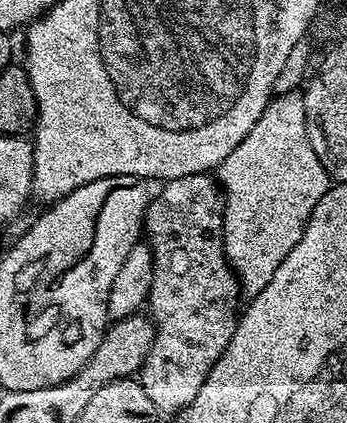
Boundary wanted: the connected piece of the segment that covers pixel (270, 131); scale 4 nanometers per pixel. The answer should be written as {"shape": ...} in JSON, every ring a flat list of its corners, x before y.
{"shape":[[299,91,279,93,273,97,258,123,250,128,246,140,242,140,242,144,238,144,238,148,234,148,234,152,230,152,219,166,218,181,224,200,224,255,236,272,241,291,251,296,262,292,274,272,278,272,278,264,282,264,282,260,290,256,294,244,302,240,302,232,316,201,330,189,326,168,318,160,314,148,310,148,305,126,305,102]]}

